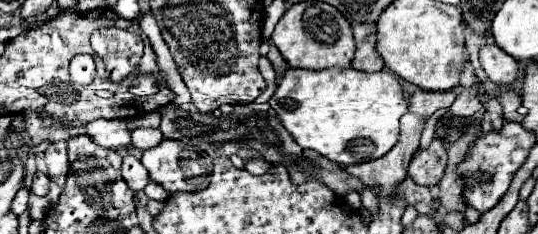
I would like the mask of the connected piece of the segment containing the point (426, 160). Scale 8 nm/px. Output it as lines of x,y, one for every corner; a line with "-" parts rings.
433,139
427,149
415,151
415,157
411,159
409,167
409,177
419,185
433,187
439,183
445,165
447,165
447,151
441,141

